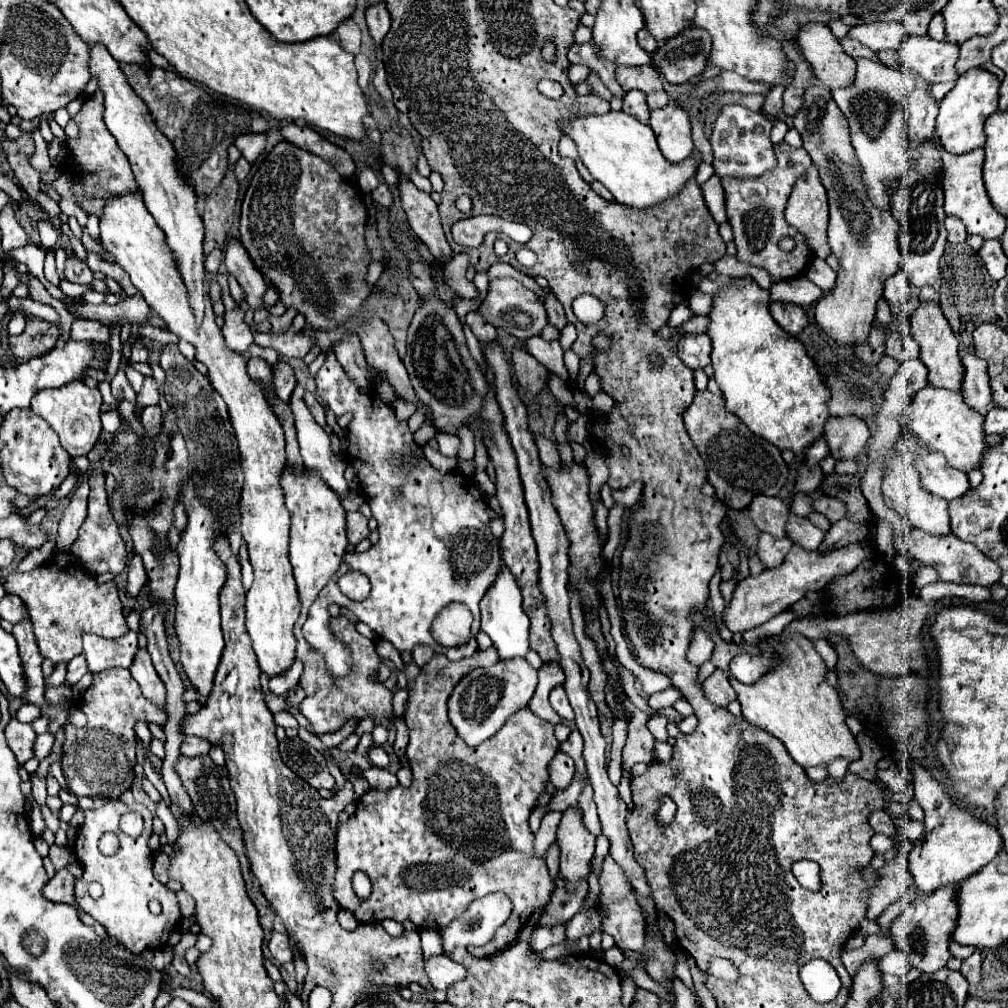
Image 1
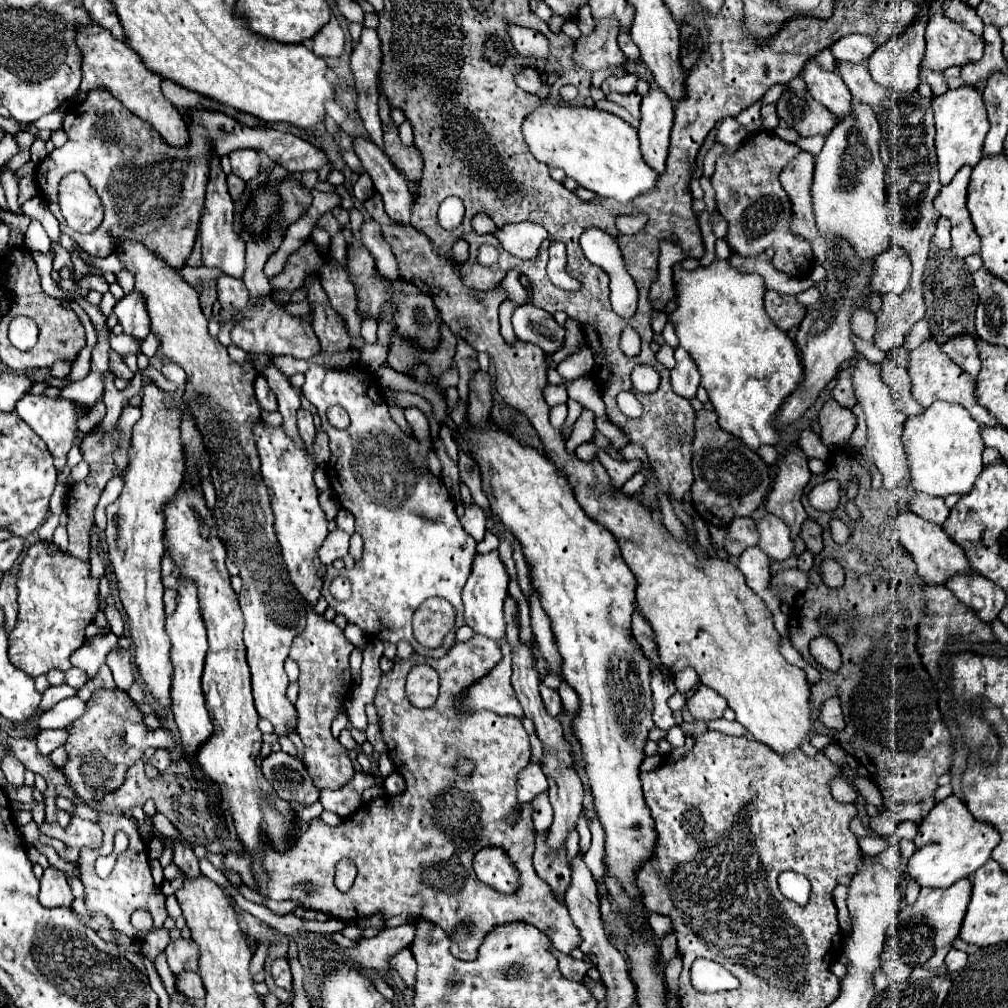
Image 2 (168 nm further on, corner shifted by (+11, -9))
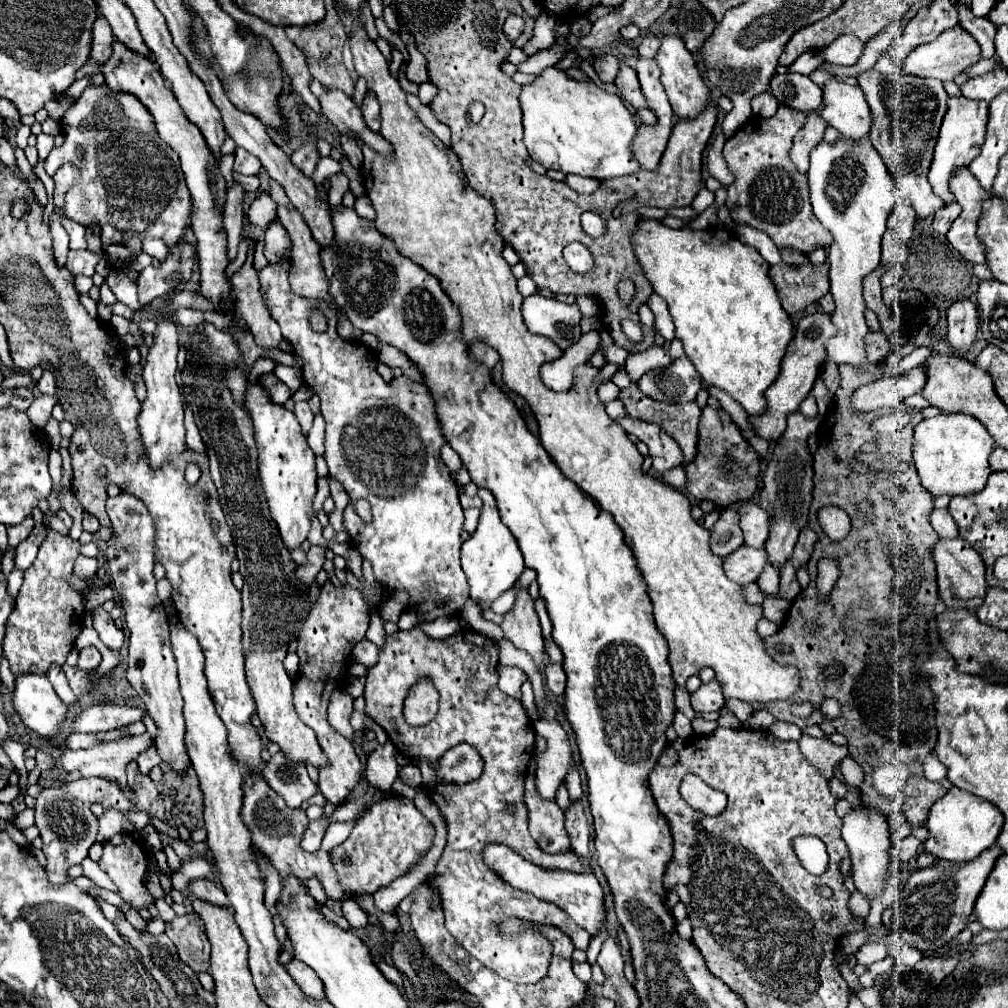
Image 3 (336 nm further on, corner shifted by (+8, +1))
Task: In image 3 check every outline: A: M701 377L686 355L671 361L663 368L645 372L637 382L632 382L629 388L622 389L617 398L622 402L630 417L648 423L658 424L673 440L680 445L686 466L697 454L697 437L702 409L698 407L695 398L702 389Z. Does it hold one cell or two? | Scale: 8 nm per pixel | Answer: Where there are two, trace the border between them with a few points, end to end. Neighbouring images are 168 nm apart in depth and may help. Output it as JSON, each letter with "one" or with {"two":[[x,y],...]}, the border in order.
{"A":{"two":[[637,382],[637,388],[644,395],[648,395],[656,400],[671,403],[694,401]]}}

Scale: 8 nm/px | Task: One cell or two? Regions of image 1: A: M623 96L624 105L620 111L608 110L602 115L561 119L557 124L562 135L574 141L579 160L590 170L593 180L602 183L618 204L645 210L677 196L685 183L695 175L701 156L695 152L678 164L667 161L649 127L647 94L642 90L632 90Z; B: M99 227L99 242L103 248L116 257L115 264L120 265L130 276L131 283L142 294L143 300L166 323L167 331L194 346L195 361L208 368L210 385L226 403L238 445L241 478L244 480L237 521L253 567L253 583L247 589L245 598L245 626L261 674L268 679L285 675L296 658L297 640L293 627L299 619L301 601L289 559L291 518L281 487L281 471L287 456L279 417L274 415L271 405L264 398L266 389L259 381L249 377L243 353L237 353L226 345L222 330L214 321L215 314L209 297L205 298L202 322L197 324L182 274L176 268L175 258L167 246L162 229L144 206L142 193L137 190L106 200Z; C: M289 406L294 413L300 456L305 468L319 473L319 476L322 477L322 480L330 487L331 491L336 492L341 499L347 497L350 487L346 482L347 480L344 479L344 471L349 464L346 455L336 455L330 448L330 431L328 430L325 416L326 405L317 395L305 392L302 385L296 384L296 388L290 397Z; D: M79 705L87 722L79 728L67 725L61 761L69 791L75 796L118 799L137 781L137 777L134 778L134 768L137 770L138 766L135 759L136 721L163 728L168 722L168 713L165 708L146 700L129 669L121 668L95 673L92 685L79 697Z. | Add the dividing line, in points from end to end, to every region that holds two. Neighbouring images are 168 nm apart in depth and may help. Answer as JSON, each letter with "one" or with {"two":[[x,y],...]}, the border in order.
{"A":{"two":[[620,110],[624,110],[641,122],[648,124]]},"B":"one","C":{"two":[[305,392],[303,400],[311,416],[321,426],[327,428]]},"D":"one"}

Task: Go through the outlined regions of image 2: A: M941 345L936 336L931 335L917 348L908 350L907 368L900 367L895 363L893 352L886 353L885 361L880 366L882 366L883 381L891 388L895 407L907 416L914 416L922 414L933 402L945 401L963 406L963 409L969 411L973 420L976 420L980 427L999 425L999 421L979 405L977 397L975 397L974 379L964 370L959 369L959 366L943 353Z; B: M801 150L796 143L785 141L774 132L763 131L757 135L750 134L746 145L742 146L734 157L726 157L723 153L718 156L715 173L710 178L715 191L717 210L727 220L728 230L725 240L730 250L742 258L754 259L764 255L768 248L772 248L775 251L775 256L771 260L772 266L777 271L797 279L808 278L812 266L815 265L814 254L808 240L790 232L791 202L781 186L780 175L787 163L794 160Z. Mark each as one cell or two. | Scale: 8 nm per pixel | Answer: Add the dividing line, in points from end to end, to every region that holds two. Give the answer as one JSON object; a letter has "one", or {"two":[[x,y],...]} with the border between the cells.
{"A":{"two":[[906,368],[910,378],[912,396],[925,409]]},"B":"one"}

